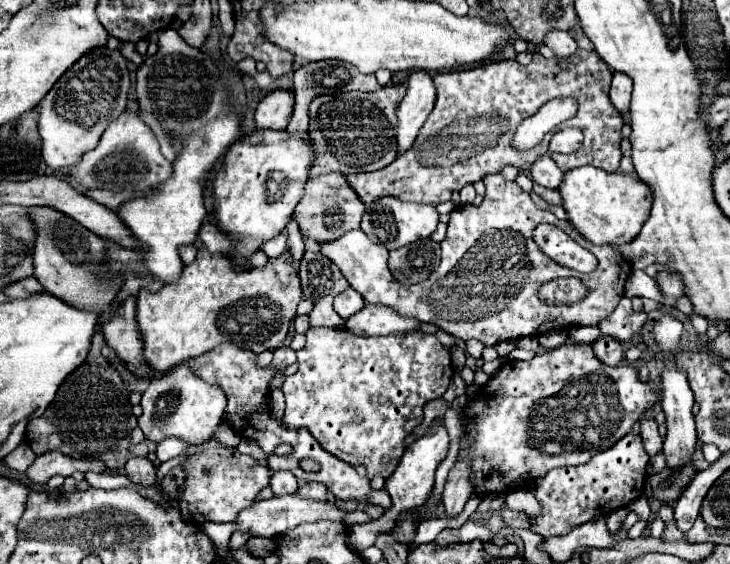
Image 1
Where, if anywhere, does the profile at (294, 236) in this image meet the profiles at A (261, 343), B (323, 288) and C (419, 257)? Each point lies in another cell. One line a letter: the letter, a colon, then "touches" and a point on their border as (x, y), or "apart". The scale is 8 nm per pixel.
A: touches (290, 262)
B: touches (300, 261)
C: apart

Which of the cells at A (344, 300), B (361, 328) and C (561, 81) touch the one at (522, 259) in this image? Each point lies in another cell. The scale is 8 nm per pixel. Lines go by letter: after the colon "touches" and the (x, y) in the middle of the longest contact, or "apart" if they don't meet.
A: touches (358, 293)
B: touches (395, 309)
C: touches (490, 173)

